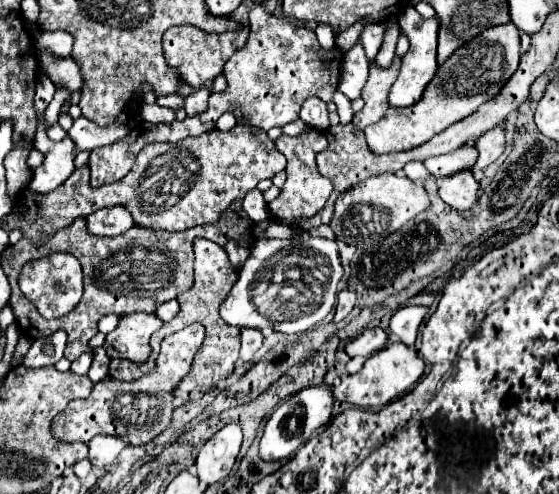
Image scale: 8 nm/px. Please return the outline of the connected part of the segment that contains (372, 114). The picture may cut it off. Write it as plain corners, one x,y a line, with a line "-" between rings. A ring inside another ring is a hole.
395,58
393,66
387,68
387,70
381,70
375,64
371,64
369,80
367,80
367,84
363,88
363,94
361,94
361,98
365,100
365,108
353,116
353,124
359,126
361,130
367,128
369,124
375,124
385,114
385,110
389,108
387,94
389,94
391,84
397,78
399,62
401,60

